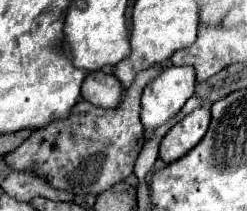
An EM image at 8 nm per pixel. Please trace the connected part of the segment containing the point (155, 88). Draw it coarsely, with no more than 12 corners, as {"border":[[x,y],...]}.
{"border":[[166,65],[142,93],[150,133],[194,95],[196,71]]}

